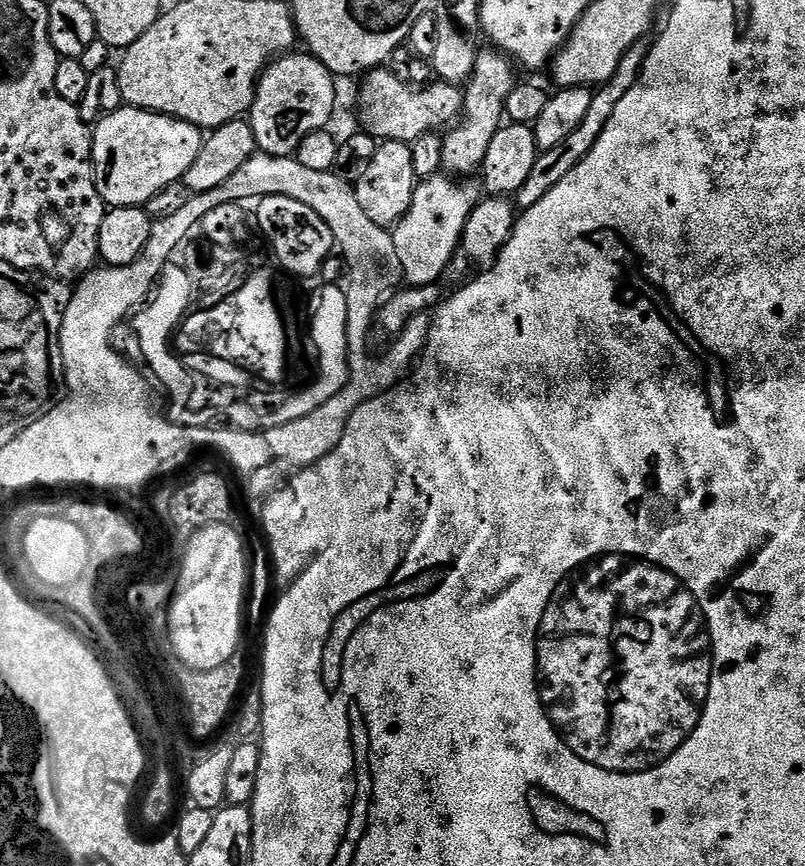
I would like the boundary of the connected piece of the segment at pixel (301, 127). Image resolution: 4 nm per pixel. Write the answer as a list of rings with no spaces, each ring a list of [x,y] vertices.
[[[295,52],[271,61],[261,72],[256,85],[250,123],[256,147],[266,156],[295,157],[302,138],[306,138],[306,134],[325,131],[334,111],[335,76],[315,56]]]

